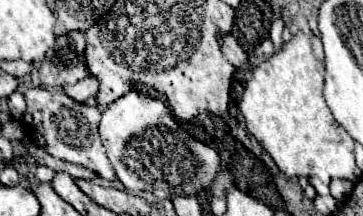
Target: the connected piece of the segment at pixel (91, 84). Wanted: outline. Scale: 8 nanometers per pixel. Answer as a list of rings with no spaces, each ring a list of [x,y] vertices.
[[[89,76],[85,80],[79,80],[73,86],[65,86],[65,94],[71,96],[73,100],[77,100],[77,102],[85,102],[87,98],[95,96],[97,90],[99,90],[99,80],[93,78],[93,76]]]

